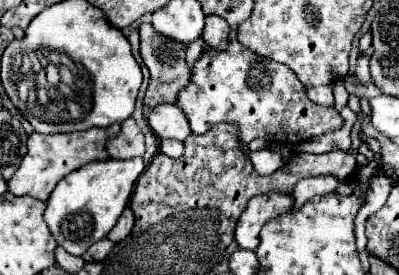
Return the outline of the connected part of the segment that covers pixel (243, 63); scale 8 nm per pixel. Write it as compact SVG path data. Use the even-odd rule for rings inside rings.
M237 39L229 41L225 51L207 49L195 61L191 81L179 93L177 105L187 115L193 133L205 133L223 121L237 123L243 145L257 137L269 143L297 145L343 125L335 107L321 107L305 97L305 85L287 65L245 49Z

